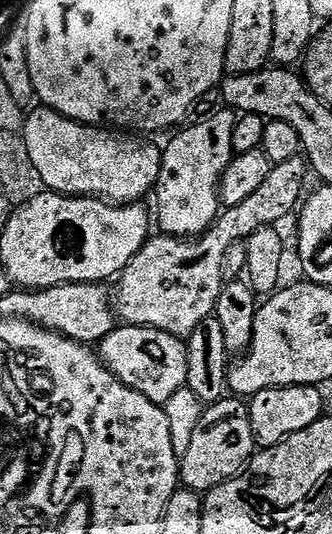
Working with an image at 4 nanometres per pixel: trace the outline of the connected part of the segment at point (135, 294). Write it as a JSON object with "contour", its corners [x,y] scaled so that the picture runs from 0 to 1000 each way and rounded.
{"contour":[[[916,292],[825,309],[768,365],[732,373],[732,380],[687,386],[614,436],[578,448],[452,442],[349,528],[349,592],[380,609],[449,609],[458,616],[500,616],[530,631],[566,633],[654,577],[672,532],[666,502],[684,466],[768,433],[831,423],[831,414],[852,412],[883,390],[886,397],[910,382],[922,360],[919,316],[925,324]]]}

